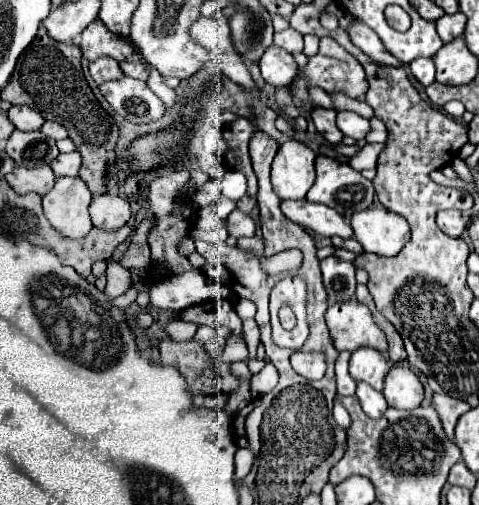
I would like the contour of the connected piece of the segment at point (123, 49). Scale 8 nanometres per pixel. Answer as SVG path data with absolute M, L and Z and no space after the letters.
M96 18L84 32L82 32L82 56L86 60L94 60L100 56L110 56L118 62L122 60L140 60L140 52L134 48L134 44L128 38L122 38L118 34L112 34L100 18Z

